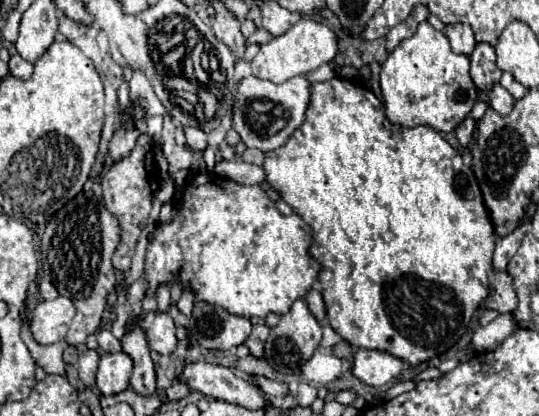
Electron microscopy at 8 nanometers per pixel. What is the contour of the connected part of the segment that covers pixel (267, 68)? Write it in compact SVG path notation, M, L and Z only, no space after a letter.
M302 18L296 26L292 26L286 34L272 38L270 42L262 44L258 54L252 60L252 74L260 80L270 80L274 84L282 84L294 76L306 76L308 72L320 68L322 64L332 62L336 56L336 36L334 32L312 18Z

